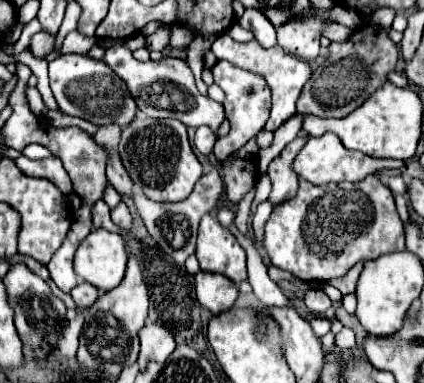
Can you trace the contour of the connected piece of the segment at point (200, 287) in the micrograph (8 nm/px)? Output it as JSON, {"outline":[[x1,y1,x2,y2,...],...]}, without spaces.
{"outline":[[196,273,196,299,202,307,218,315,222,309,230,309,238,297,238,287,220,273]]}

